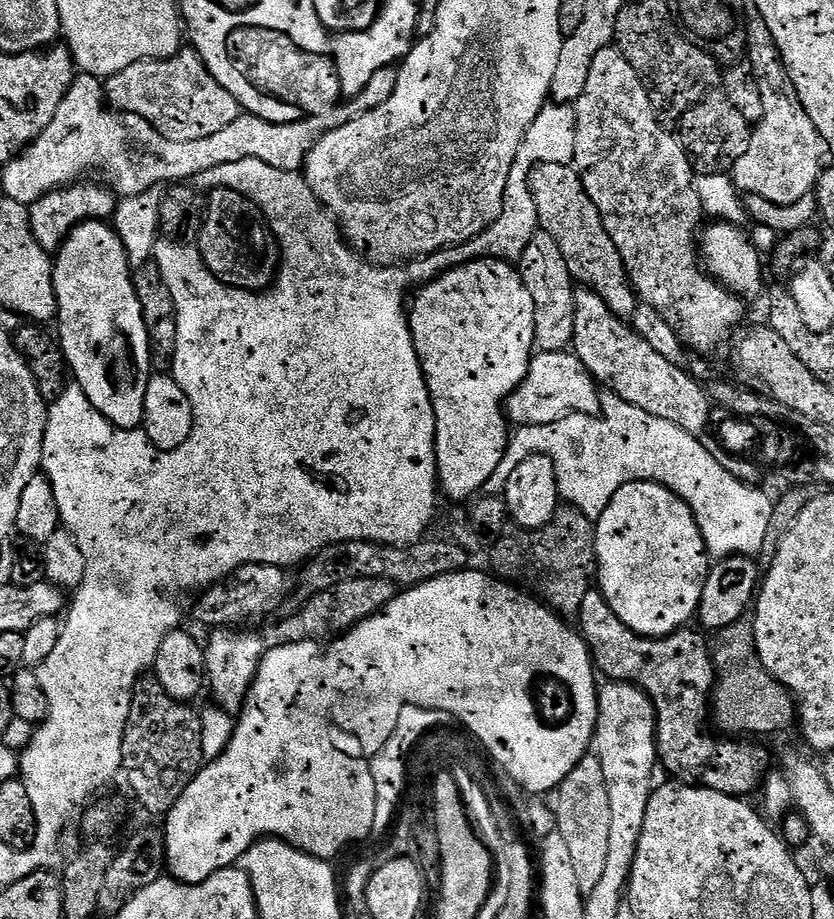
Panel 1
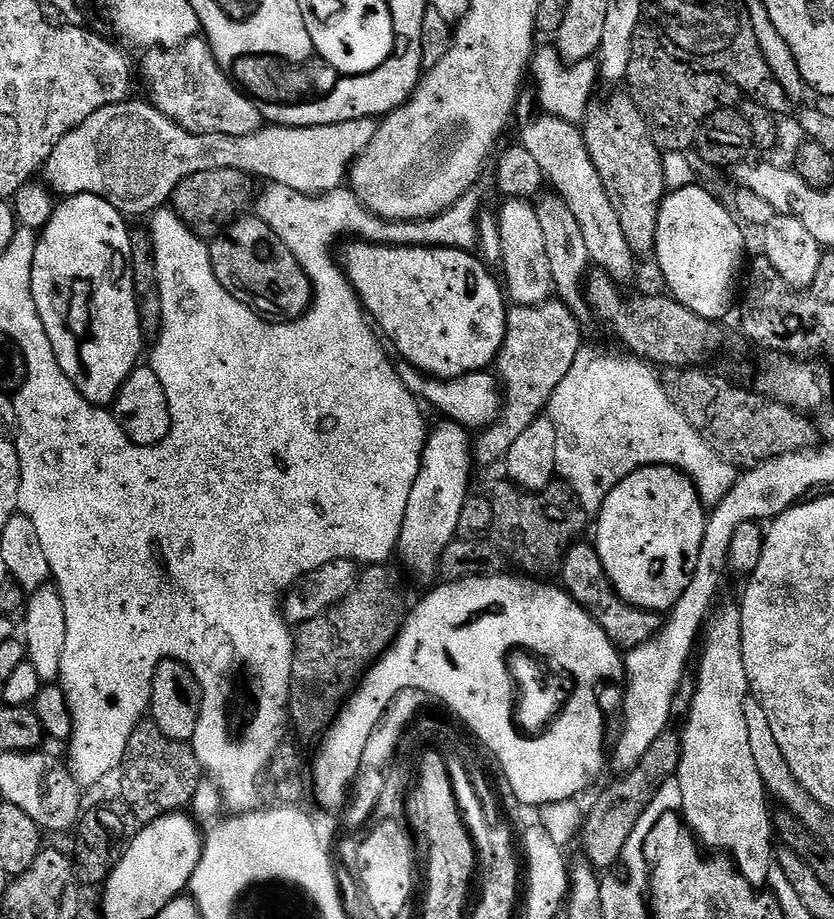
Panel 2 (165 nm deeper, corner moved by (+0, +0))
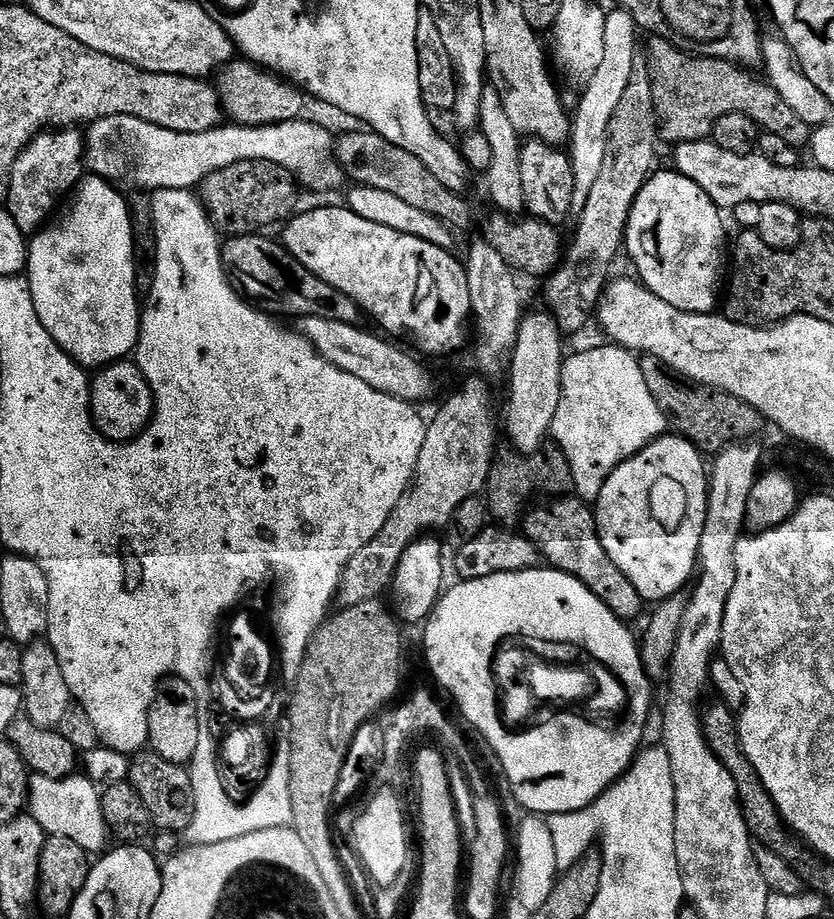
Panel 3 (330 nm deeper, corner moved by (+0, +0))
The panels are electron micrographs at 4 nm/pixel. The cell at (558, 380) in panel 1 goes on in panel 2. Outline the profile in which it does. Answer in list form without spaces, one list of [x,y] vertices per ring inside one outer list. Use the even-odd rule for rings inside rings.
[[[404,366],[399,369],[402,382],[417,400],[437,408],[441,417],[455,421],[456,424],[469,430],[483,430],[488,428],[498,417],[504,407],[504,393],[502,385],[491,371],[471,372],[453,380],[438,380],[434,376],[425,376],[417,368]]]

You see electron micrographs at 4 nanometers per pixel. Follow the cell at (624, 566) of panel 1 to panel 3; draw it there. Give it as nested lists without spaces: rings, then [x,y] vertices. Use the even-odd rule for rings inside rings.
[[[665,434],[642,451],[622,462],[610,474],[602,486],[600,496],[594,502],[596,520],[594,527],[600,537],[600,545],[606,550],[608,563],[618,566],[622,574],[638,590],[646,602],[663,602],[677,595],[684,583],[693,579],[698,568],[700,539],[704,519],[708,513],[708,481],[706,460],[699,448],[679,434]]]

